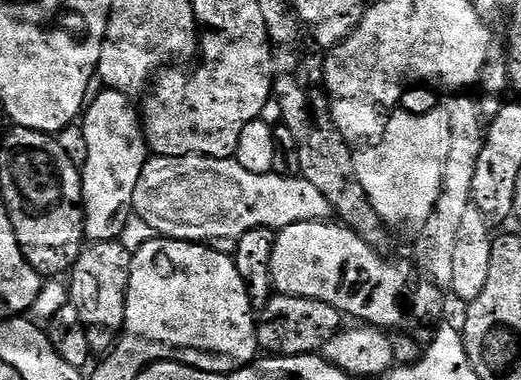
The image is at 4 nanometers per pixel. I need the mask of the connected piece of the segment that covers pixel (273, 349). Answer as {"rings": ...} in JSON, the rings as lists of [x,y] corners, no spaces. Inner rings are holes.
{"rings":[[[276,294],[258,312],[255,336],[259,338],[260,348],[271,357],[282,357],[284,355],[314,355],[322,352],[326,343],[333,341],[333,337],[344,326],[343,322],[345,323],[345,319],[341,312],[325,301],[313,301],[305,297]]]}

